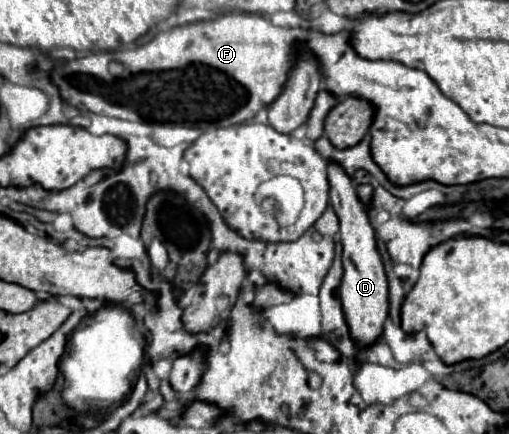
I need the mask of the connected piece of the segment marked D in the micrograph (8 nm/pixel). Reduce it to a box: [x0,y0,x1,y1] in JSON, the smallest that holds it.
[327,160,389,344]

